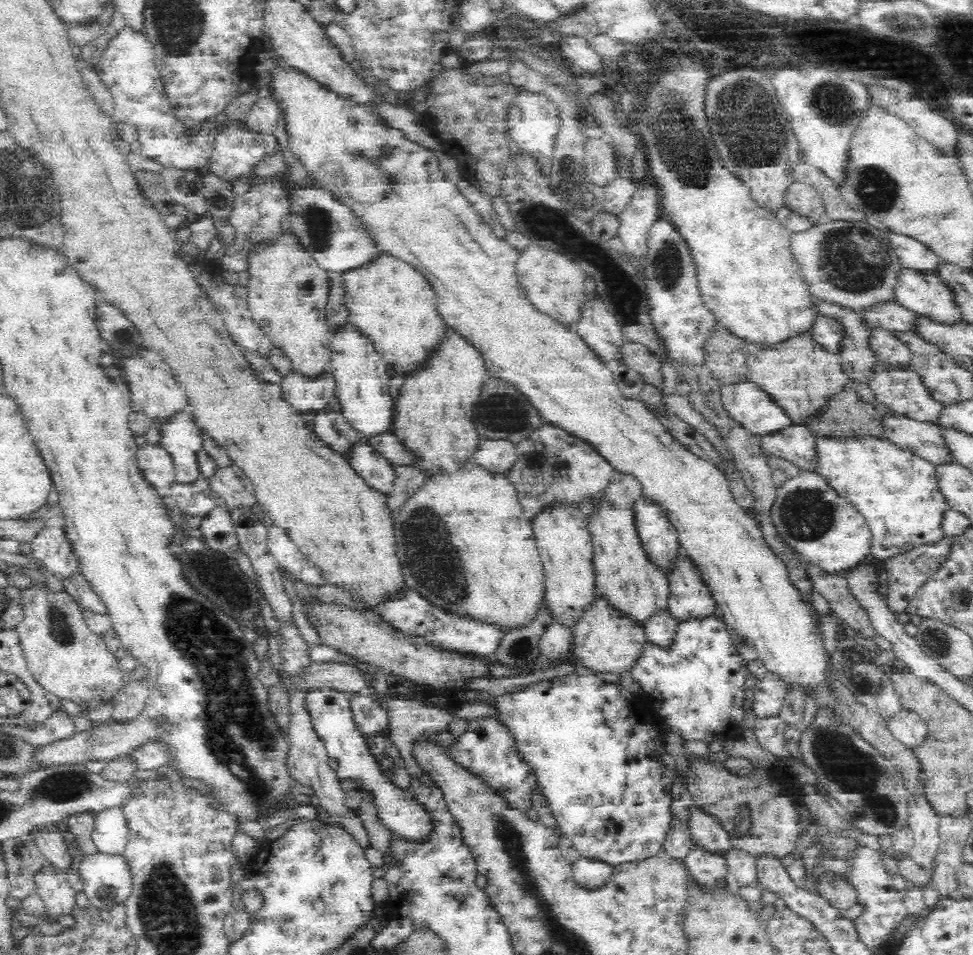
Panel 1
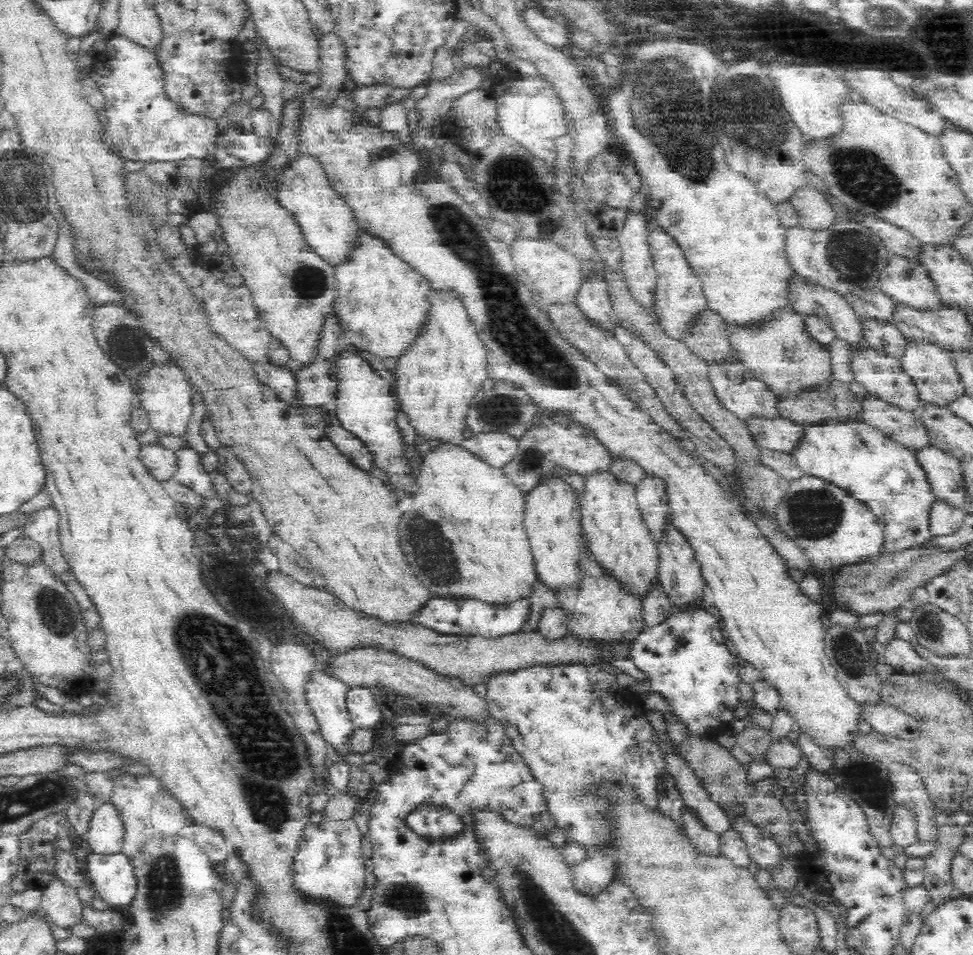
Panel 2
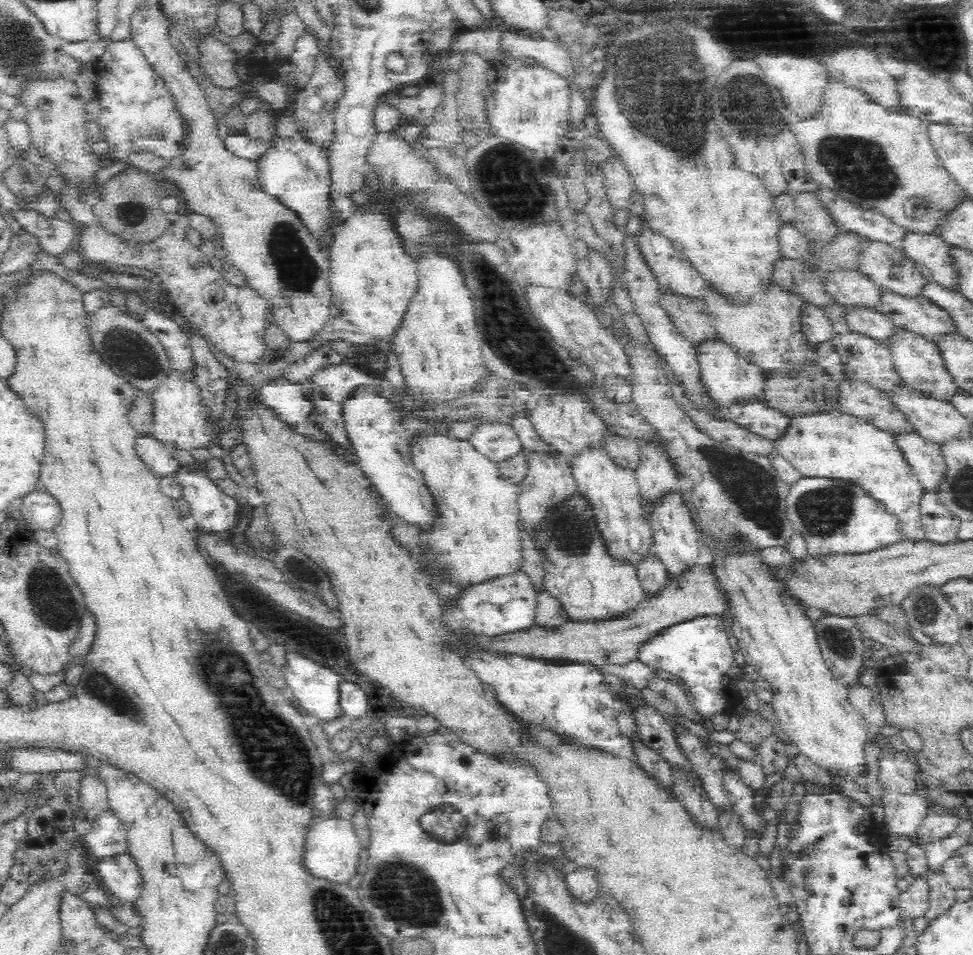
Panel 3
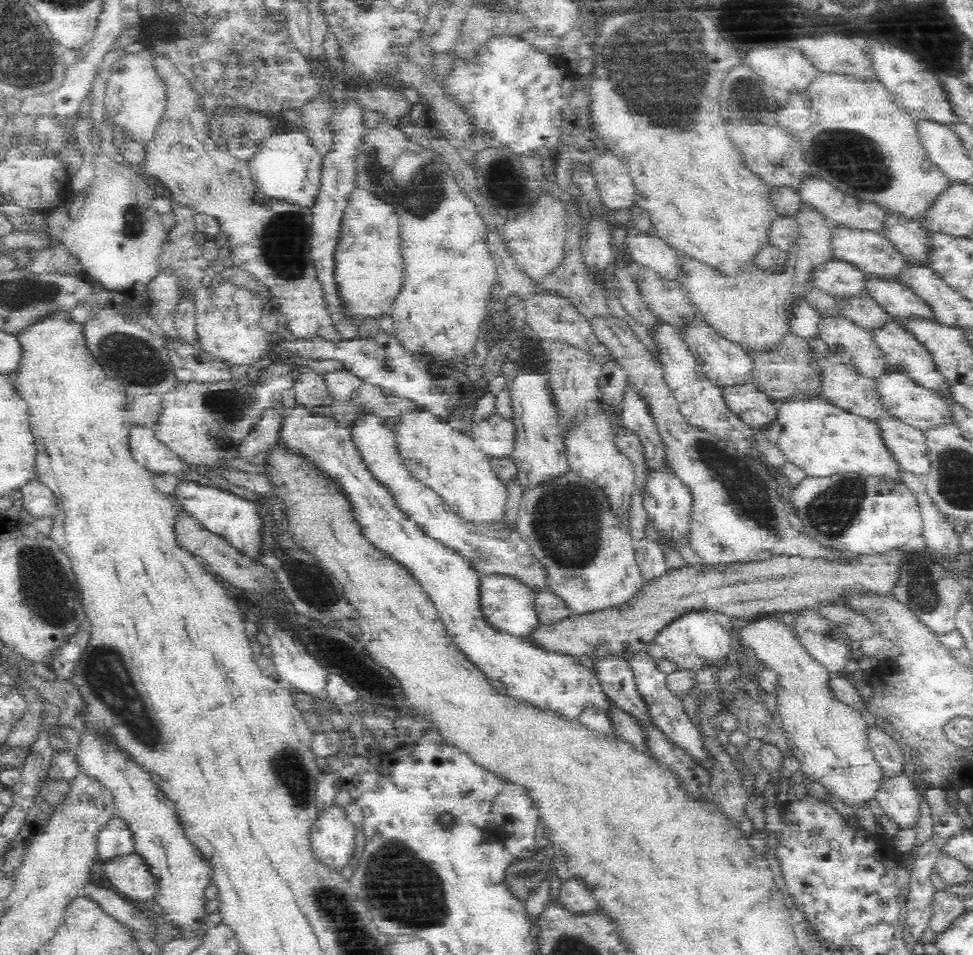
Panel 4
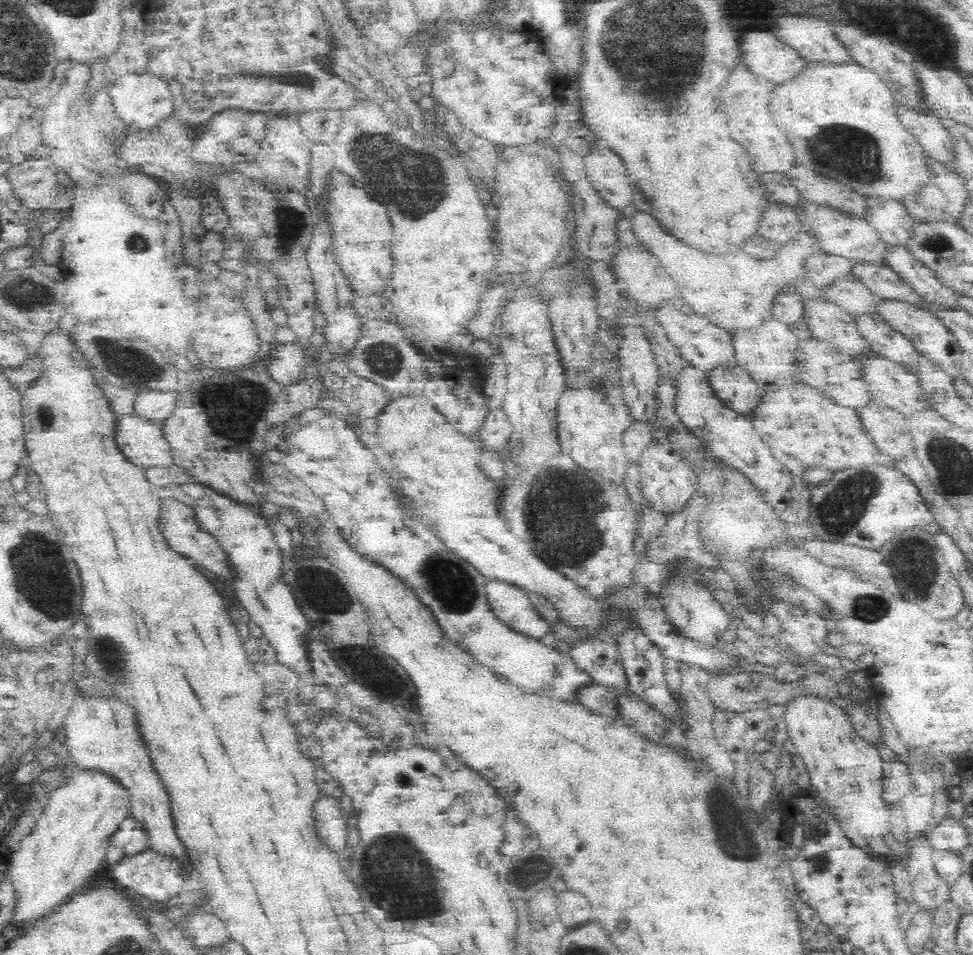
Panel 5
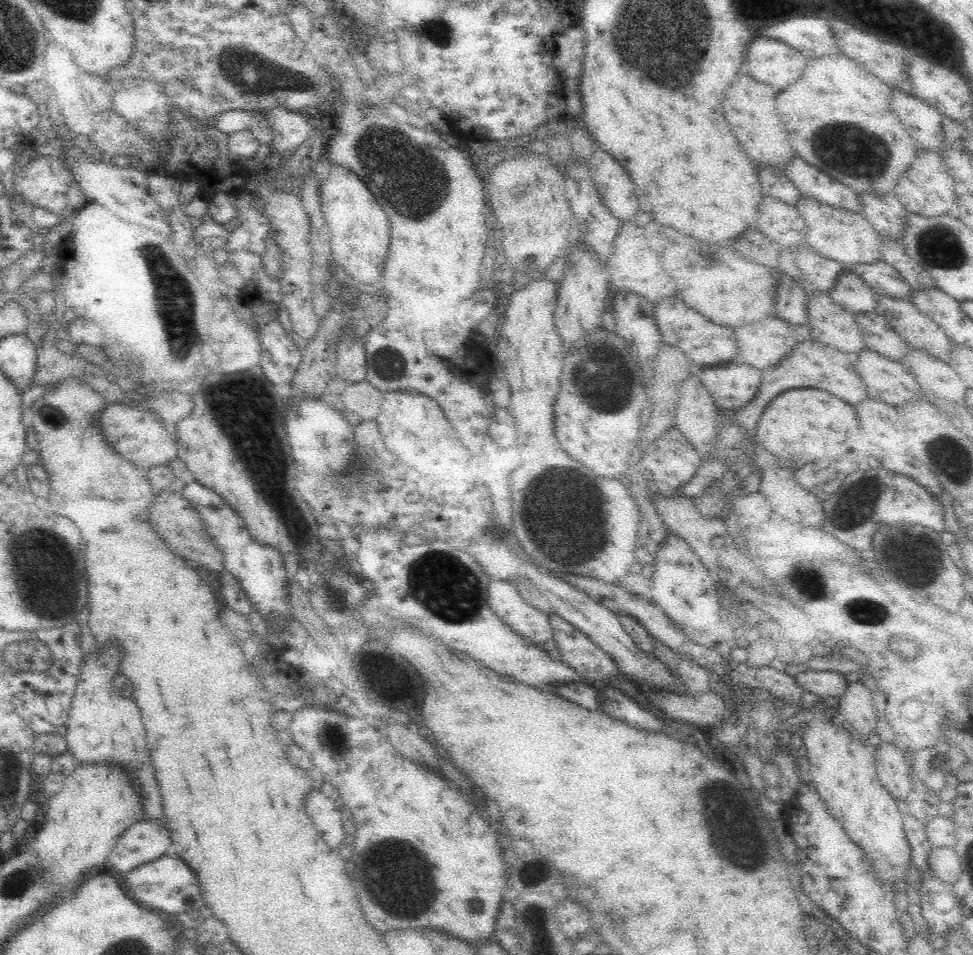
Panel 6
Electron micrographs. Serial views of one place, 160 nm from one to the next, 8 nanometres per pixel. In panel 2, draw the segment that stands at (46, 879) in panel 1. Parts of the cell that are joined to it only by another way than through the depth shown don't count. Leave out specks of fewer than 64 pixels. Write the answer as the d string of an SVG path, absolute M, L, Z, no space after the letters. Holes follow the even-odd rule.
M60 878L52 879L42 891L41 905L41 912L60 928L70 929L84 922L82 910L85 906L77 890L66 886Z

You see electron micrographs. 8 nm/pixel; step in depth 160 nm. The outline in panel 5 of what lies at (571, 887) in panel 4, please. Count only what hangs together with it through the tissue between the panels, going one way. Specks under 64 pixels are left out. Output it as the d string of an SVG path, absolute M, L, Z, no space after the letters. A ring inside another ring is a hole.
M557 888L557 913L566 931L573 931L593 922L591 918L591 904L586 896L572 893L569 890Z

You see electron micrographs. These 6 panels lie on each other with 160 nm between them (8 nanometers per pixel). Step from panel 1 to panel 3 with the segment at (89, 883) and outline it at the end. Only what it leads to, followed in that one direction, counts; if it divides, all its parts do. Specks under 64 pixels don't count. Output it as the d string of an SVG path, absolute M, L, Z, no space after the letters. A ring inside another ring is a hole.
M129 853L98 860L95 871L100 883L109 894L118 897L122 905L134 906L143 894L142 875Z

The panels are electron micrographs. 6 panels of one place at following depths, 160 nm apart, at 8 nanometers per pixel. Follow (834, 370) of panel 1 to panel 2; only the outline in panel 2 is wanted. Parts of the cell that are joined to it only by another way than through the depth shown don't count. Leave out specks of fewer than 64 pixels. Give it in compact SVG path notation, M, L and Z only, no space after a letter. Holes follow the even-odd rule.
M786 305L778 307L759 321L725 326L736 358L752 372L754 378L767 384L775 396L798 394L833 377L831 354L827 347L818 344L810 336L805 329L804 317L791 305Z

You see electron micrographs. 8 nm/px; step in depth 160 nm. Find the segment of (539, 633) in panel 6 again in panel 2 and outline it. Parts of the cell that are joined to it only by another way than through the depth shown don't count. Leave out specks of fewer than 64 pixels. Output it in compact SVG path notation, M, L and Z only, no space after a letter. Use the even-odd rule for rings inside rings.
M433 596L420 610L418 623L438 634L458 636L499 637L523 631L530 618L530 597L520 597L505 603L488 603L474 598L442 598Z

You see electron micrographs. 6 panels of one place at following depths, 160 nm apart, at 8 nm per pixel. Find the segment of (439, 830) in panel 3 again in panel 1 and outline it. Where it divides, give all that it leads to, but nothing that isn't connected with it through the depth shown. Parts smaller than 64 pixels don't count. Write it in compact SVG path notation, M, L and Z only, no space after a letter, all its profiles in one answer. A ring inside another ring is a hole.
M312 687L307 693L306 710L312 715L314 731L324 741L328 756L335 758L338 763L338 770L336 770L338 778L354 780L359 787L363 788L364 793L369 792L373 796L376 816L380 818L385 828L418 844L428 842L432 830L435 830L432 817L422 805L407 800L403 789L394 785L380 771L378 759L369 753L365 736L358 730L353 719L350 695L344 691L332 689L332 687Z

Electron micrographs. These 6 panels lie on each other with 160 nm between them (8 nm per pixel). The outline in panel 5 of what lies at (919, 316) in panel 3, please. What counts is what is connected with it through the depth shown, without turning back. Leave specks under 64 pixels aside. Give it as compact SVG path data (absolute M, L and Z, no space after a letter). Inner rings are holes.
M854 263L852 268L854 278L861 280L875 295L883 300L902 301L919 306L921 299L916 291L908 286L893 268L886 264L861 265Z

